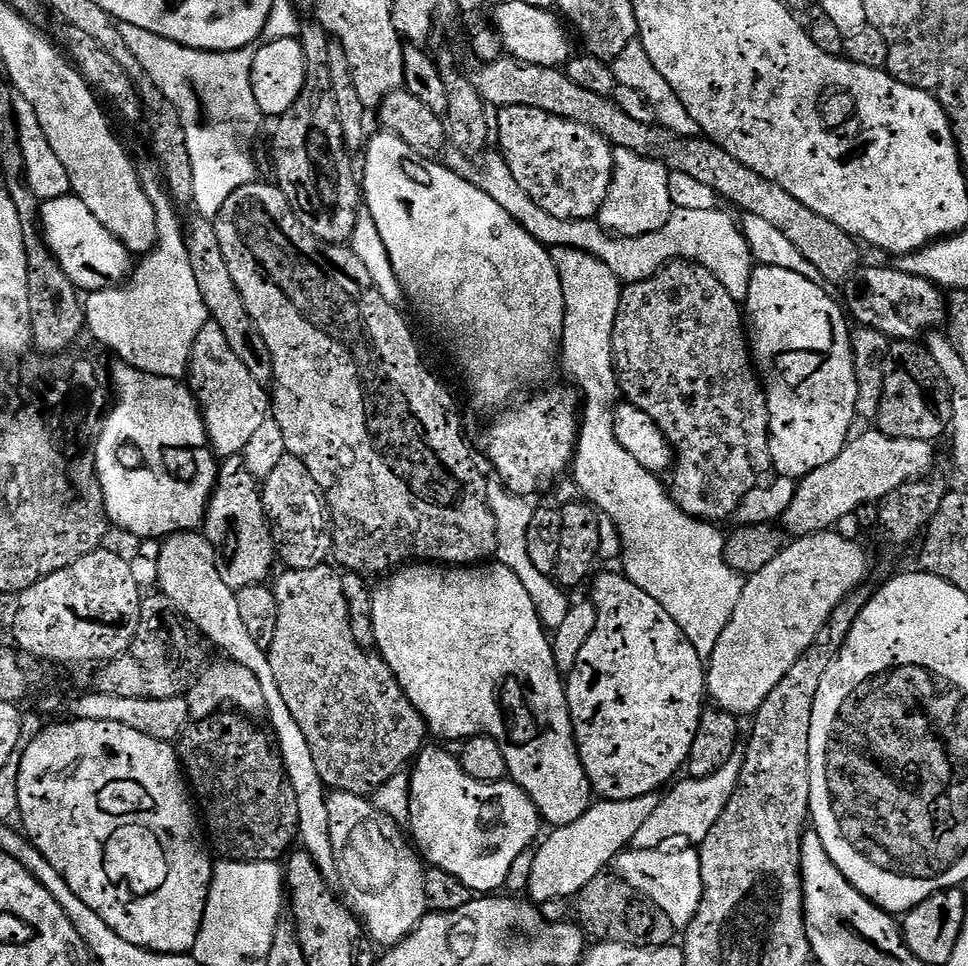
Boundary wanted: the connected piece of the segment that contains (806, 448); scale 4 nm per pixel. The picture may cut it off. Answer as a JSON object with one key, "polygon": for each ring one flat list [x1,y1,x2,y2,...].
{"polygon":[[761,264,753,267,752,281,748,291,746,301,746,335,750,341,750,351,756,366,757,373,764,385,764,392,768,395,768,441,770,442,770,454,772,455,772,468,781,476,799,478,834,462,838,454,842,454,845,444,850,439,848,431,852,428,852,420,857,419,856,399,858,398,858,382,856,381,856,371,852,360,852,332,849,317,845,309,839,303,836,304,828,297,827,287,808,281,800,274,791,270,779,269,777,266]]}

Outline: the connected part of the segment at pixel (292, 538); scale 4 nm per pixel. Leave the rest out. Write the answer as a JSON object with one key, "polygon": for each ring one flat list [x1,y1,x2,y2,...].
{"polygon":[[285,455,274,466,274,470,262,484,262,511,268,518,268,523,272,526,272,541,276,543,276,554,279,563,284,563,285,569,310,570,329,559,332,548,332,538,330,535,330,524,324,521,326,508,322,503,322,493,310,470,296,456]]}

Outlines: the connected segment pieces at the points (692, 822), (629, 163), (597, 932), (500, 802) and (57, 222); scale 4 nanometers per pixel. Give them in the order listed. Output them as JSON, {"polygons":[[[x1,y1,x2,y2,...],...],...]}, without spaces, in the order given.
{"polygons":[[[737,754,731,760,726,761,717,772,706,778,701,780,684,778,681,784,673,783,660,796,658,810,654,810,654,814,650,814,650,818,634,834,634,838,630,843,631,847,638,850,650,850,651,848,660,848,667,845,664,844,667,840,684,839,680,840,684,842,704,840,706,834,710,834,710,830,726,810,732,795,735,794,736,786,740,781,740,768,743,764,743,755]],[[613,148,612,181,606,202,600,207,600,227,612,236,641,236,662,230,674,211,670,202,669,171,660,161,634,154,634,150]],[[601,874,586,882,579,896,575,897,574,912,580,915,580,927,596,942,663,948,673,943,672,935,678,932,672,919,658,905,635,892,625,880,612,874]],[[444,748,420,749,410,768,408,797,407,823,412,824,415,847,422,852,424,848,431,867,454,874,476,894,499,893,514,858,529,851,541,835,540,812,518,785,507,779,491,784,470,778,459,759]],[[74,194,43,201,40,205,40,226,44,243,77,290,89,294,125,282,130,272,128,247,114,238,114,234,110,234,110,230,106,230,94,214,90,214,86,202]]]}

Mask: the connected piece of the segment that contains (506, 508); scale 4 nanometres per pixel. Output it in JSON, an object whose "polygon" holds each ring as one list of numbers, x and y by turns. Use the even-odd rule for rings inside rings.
{"polygon":[[499,479,488,480,488,505,496,519,495,559,518,574,518,582,526,586,526,594,530,594,530,602,534,602,538,618,544,623,545,629,555,630,566,619,570,607,569,593,552,576,542,574,542,570,530,562,530,553,526,550,526,530,530,530,530,518,536,513,537,505,528,500,531,499,527,495,509,492,508,485]]}

